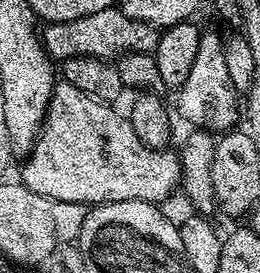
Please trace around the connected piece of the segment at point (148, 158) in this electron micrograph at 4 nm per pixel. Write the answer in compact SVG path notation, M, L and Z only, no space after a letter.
M56 82L55 92L35 149L26 156L21 182L33 193L66 203L98 205L117 201L145 201L159 205L180 190L183 181L182 161L171 149L155 150L141 141L130 120L119 116L110 102L95 99L73 84Z

